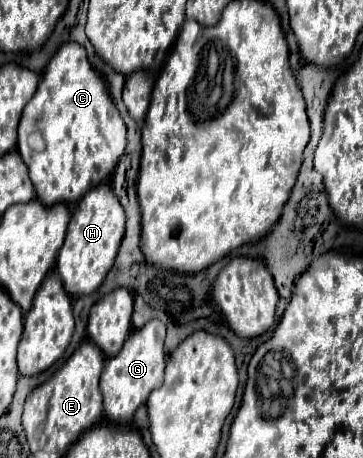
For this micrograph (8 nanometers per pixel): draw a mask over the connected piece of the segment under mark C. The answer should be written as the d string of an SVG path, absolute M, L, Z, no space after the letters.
M64 43L48 61L38 91L30 99L30 103L22 111L22 119L18 125L18 145L16 151L20 153L22 161L30 169L30 179L36 189L36 197L46 203L76 203L90 187L106 181L122 151L126 149L126 125L110 99L108 87L104 79L94 71L86 57L86 49L78 43Z

